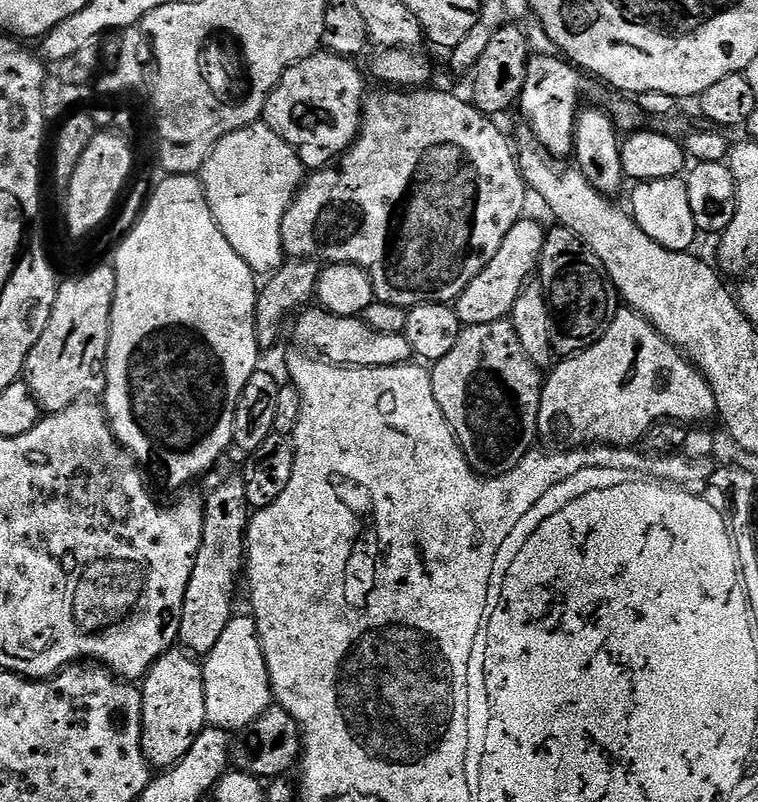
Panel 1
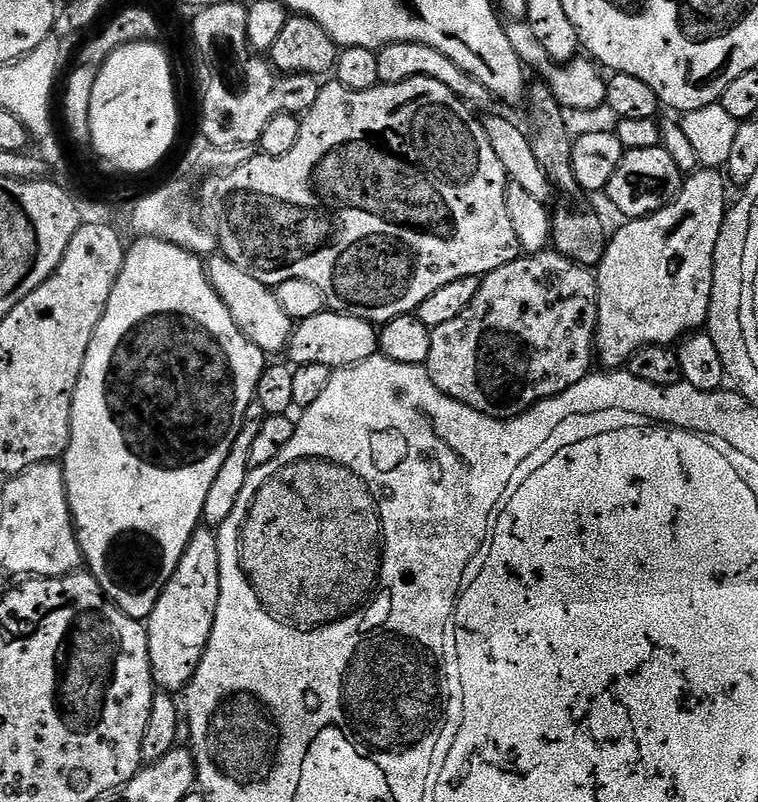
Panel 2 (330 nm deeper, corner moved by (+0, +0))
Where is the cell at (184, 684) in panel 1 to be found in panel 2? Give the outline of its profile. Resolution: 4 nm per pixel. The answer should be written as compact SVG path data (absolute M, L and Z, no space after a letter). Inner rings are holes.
M201 526L192 535L192 541L186 546L176 572L170 578L170 582L166 582L154 610L146 621L152 683L157 689L168 694L180 694L187 689L210 642L210 634L216 621L219 593L218 536L211 527Z

